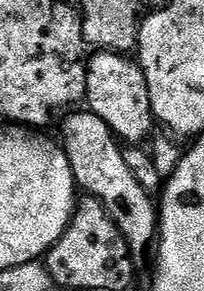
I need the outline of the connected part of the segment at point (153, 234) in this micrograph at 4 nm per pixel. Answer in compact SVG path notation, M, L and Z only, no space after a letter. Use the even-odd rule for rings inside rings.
M72 112L65 117L69 118L64 122L62 145L72 165L72 175L76 177L77 187L87 197L96 198L104 205L106 212L110 212L110 220L114 220L114 224L118 224L118 232L122 232L122 236L128 241L128 248L133 255L140 256L147 250L149 253L158 238L158 206L153 195L148 194L142 188L142 184L138 184L138 180L134 180L134 172L130 172L130 167L126 165L121 143L108 125L94 113L76 113L80 112Z

